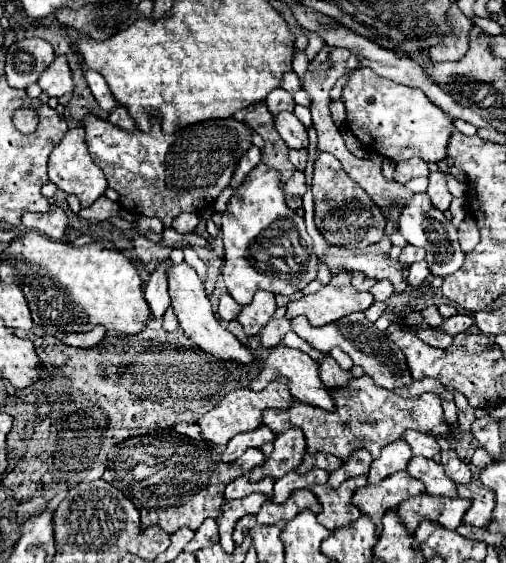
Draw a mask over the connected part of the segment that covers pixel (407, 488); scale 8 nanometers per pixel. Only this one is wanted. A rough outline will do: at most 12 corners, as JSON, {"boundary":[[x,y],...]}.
{"boundary":[[398,471],[378,485],[360,487],[352,503],[378,531],[388,509],[424,491],[424,483]]}

